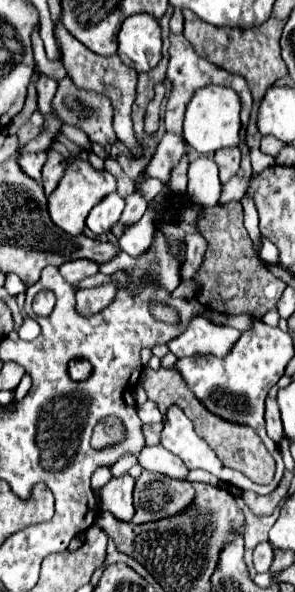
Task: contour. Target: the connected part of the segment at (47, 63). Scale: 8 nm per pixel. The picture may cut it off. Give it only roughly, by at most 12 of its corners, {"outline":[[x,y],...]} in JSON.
{"outline":[[39,28],[31,32],[36,67],[57,82],[67,76],[60,60],[47,58]]}

